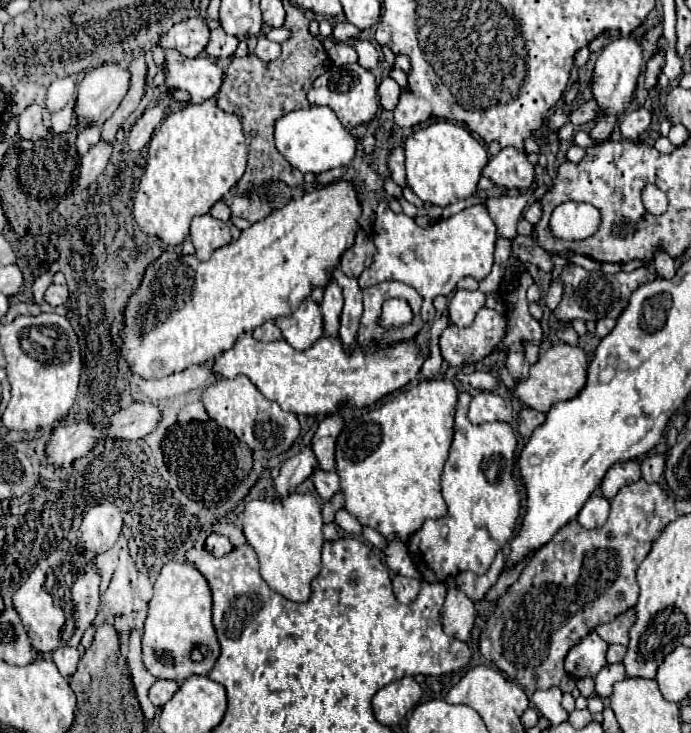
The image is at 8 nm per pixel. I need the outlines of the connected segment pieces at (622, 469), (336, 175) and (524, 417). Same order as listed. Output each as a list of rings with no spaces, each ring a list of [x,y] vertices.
[[[625,460],[625,462],[617,462],[609,468],[609,472],[605,474],[603,482],[601,482],[601,492],[607,500],[611,500],[617,490],[625,484],[637,482],[641,478],[641,470],[639,470],[639,460]]]
[[[343,166],[343,168],[327,170],[327,172],[323,172],[323,174],[319,174],[319,176],[317,176],[317,182],[319,182],[321,186],[327,186],[327,184],[331,184],[331,182],[335,182],[335,180],[343,178],[343,176],[345,176],[345,172],[347,172],[347,168],[345,168],[345,166]]]
[[[523,408],[523,410],[519,412],[517,432],[521,434],[523,440],[527,440],[527,438],[531,436],[531,432],[533,432],[539,424],[543,424],[543,420],[545,420],[545,414],[541,414],[541,412],[537,412],[537,410],[531,410],[531,408]]]

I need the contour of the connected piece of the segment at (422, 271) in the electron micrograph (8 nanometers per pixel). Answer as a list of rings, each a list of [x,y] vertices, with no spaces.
[[[381,202],[377,210],[379,212],[375,212],[373,222],[373,242],[377,250],[371,266],[365,268],[363,274],[357,278],[361,290],[389,280],[405,282],[413,286],[423,298],[421,308],[423,322],[433,322],[435,296],[439,294],[449,296],[463,276],[485,280],[491,274],[497,228],[485,206],[465,208],[463,212],[447,220],[441,220],[429,228],[419,228],[413,218],[391,212],[387,202]]]

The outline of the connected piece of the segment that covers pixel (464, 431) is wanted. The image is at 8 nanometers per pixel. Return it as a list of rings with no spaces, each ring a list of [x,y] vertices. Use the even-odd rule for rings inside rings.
[[[468,392],[459,393],[455,436],[441,476],[443,498],[447,498],[449,512],[445,518],[425,520],[407,542],[417,570],[427,582],[445,582],[449,576],[465,570],[475,574],[487,572],[495,552],[513,536],[519,516],[521,498],[511,476],[517,448],[515,433],[507,422],[471,424],[467,418],[471,400]]]

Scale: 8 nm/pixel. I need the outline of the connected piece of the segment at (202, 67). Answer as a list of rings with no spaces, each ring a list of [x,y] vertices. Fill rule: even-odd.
[[[167,50],[165,86],[187,90],[191,94],[191,104],[201,104],[213,100],[223,86],[223,70],[209,58],[183,58],[181,54]]]

